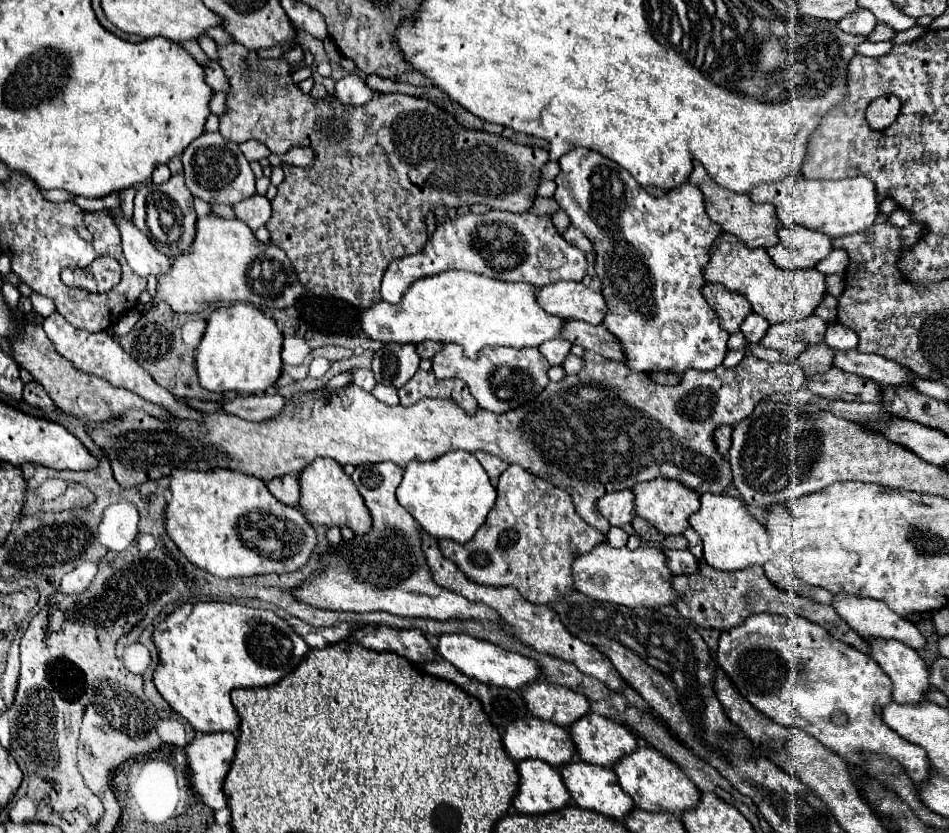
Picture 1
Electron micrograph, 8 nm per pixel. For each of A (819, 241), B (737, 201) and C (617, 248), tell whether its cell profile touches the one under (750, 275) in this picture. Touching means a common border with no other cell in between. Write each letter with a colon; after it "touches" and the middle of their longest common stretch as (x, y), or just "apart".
A: touches (784, 268)
B: touches (742, 242)
C: touches (708, 257)

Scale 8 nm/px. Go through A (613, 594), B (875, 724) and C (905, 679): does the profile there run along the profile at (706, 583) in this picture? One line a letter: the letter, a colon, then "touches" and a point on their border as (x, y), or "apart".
A: touches (674, 589)
B: touches (803, 618)
C: touches (866, 645)

